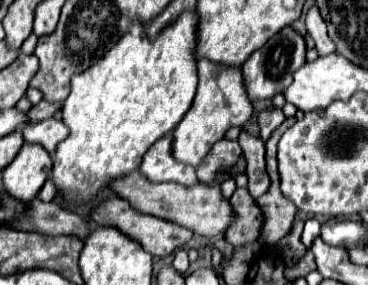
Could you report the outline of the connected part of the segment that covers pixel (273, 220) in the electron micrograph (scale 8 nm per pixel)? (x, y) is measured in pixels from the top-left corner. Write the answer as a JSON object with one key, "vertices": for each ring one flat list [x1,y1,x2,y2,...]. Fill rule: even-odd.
{"vertices":[[288,118,284,120,270,136,270,140,266,142,266,170,270,176,270,188,264,196,256,198,258,208,262,210,264,222,260,228,260,242,266,244,276,244,280,242,284,236,290,234,294,216,296,216,296,208,294,204,290,204,290,200,282,198,280,188,278,188,278,168,276,168,276,144,280,140,280,136,296,122,296,118]]}

